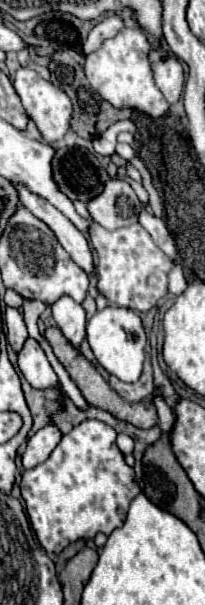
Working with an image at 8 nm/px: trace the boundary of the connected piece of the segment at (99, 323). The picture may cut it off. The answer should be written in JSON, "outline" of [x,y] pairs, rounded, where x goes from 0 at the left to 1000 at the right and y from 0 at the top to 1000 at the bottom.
{"outline":[[[517,506],[507,512],[478,512],[429,532],[420,532],[420,555],[429,569],[478,595],[478,602],[585,625],[595,631],[663,631],[693,618],[702,602],[702,575],[712,575],[712,549],[693,539],[683,522],[595,506]]]}

